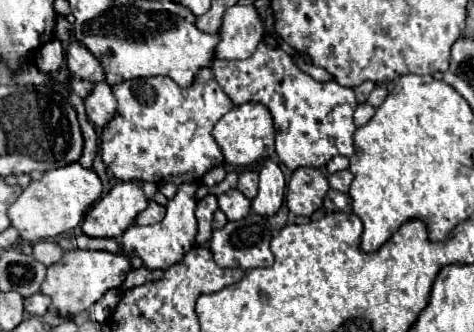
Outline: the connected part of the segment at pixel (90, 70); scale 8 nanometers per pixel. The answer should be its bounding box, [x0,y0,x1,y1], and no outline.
[66,42,106,82]

